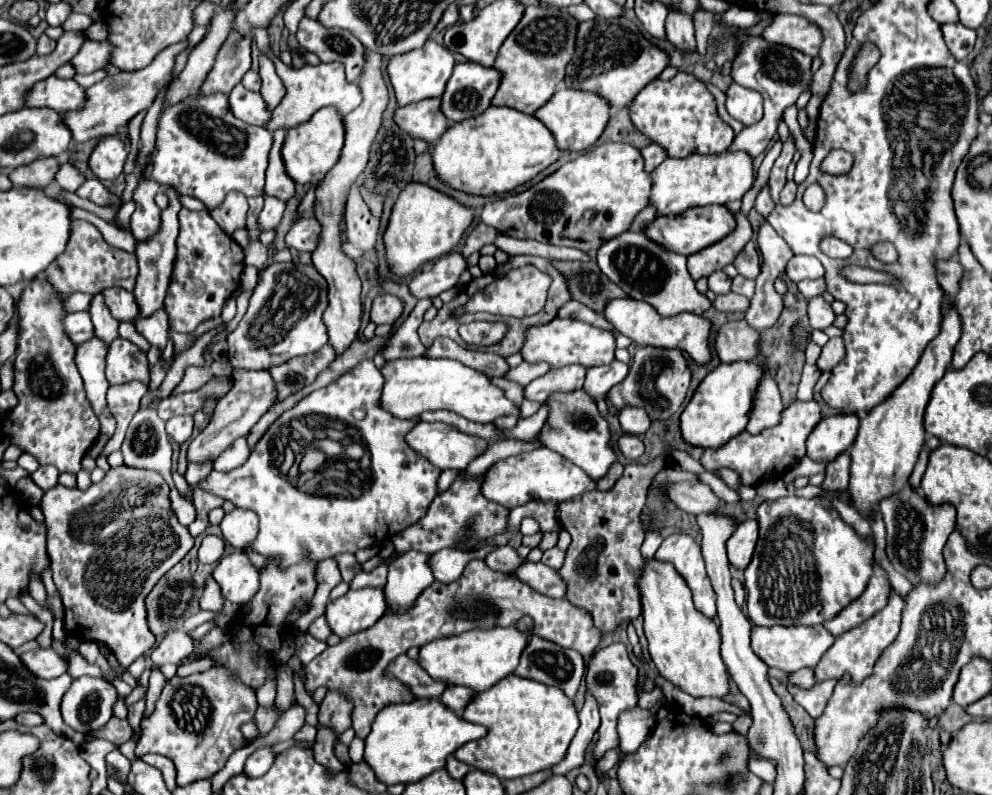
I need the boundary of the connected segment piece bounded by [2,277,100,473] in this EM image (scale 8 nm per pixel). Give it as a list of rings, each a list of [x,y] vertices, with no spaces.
[[[40,277],[32,279],[20,295],[20,303],[18,303],[20,337],[18,337],[18,351],[16,351],[16,359],[14,359],[16,379],[14,379],[14,387],[12,387],[12,391],[18,397],[18,405],[2,421],[2,433],[8,435],[10,441],[16,443],[24,453],[34,455],[40,461],[40,465],[54,465],[54,467],[58,467],[58,471],[78,473],[82,467],[80,465],[82,457],[86,455],[86,451],[90,449],[90,445],[94,443],[94,439],[100,433],[100,423],[86,399],[82,377],[74,363],[76,347],[62,331],[62,317],[66,313],[62,311],[60,301],[62,301],[62,297],[56,295],[48,285],[44,285]]]

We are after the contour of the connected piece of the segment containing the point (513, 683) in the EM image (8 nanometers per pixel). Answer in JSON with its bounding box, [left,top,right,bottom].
[454,673,580,779]

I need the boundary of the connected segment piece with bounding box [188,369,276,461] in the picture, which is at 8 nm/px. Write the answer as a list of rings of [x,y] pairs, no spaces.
[[[232,369],[234,385],[232,389],[220,399],[208,427],[190,443],[188,447],[188,461],[206,461],[216,459],[234,439],[248,435],[254,423],[272,407],[276,401],[276,387],[272,387],[272,375],[268,371],[244,371]]]

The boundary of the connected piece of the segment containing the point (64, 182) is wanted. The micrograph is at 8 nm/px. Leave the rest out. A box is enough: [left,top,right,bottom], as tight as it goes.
[56,163,86,189]

